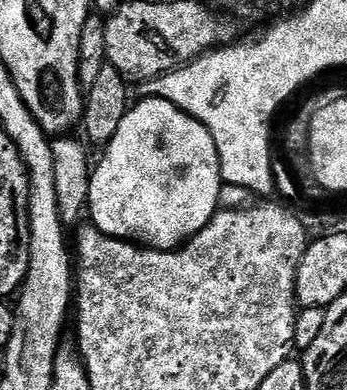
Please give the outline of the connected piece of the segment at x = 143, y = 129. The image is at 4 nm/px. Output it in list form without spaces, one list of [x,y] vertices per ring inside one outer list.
[[[160,96],[132,103],[117,134],[94,165],[87,195],[90,223],[114,240],[134,242],[156,252],[183,247],[220,211],[221,162],[213,134]]]

